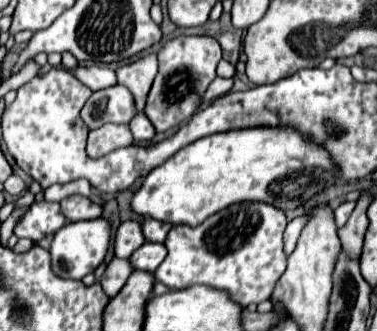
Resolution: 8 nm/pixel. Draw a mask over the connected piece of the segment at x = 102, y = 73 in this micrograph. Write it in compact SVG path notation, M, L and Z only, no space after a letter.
M99 62L88 67L79 65L79 67L75 67L75 69L69 69L69 67L65 67L63 63L61 63L61 65L55 65L55 67L57 67L57 69L67 69L67 73L75 75L75 79L83 81L83 85L87 85L91 91L99 91L99 89L105 89L105 87L117 83L115 71L109 66Z

